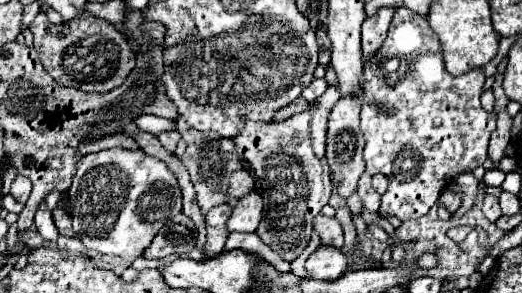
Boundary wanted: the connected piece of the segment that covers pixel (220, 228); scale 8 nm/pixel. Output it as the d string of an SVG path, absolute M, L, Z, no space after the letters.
M219 204L213 210L209 210L205 222L207 222L207 244L205 244L205 256L213 258L221 254L225 240L229 236L225 222L231 216L231 206L229 204Z

